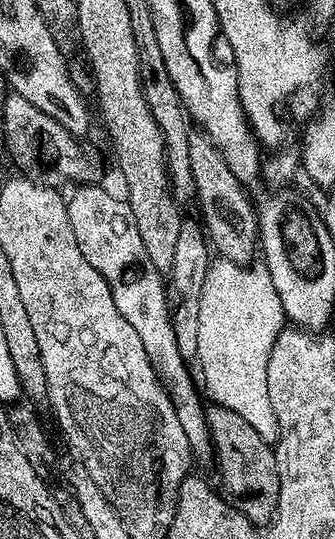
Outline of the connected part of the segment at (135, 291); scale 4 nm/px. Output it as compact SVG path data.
M95 183L95 184L83 184L81 186L75 187L73 189L74 193L72 193L71 196L68 196L68 199L66 200L66 209L68 210L68 222L72 222L72 234L76 234L76 242L80 246L80 254L84 254L84 258L88 258L88 262L92 266L92 270L100 270L100 274L104 278L104 282L108 282L108 290L112 290L112 302L116 302L116 310L120 310L120 314L124 314L124 318L128 322L128 326L132 326L132 330L136 330L136 334L140 334L140 342L144 342L144 354L148 354L148 358L150 359L150 365L153 366L154 371L158 373L162 383L165 384L166 391L169 392L171 395L170 401L172 402L172 406L176 410L176 418L180 418L180 426L184 426L184 435L186 435L188 438L188 446L190 447L191 457L193 457L193 459L195 461L198 461L198 460L207 460L207 462L213 461L214 447L212 446L212 434L208 430L208 422L206 421L207 405L205 403L202 404L202 400L204 401L203 393L200 391L199 385L196 383L196 380L195 380L196 385L194 385L194 380L192 377L190 377L190 368L188 365L186 365L186 364L189 364L187 357L184 357L180 354L180 348L178 346L178 343L176 342L176 334L174 333L174 323L172 321L172 306L171 306L171 303L169 301L168 301L168 303L166 302L166 296L167 296L167 300L168 300L168 284L167 284L167 281L164 279L163 273L152 262L152 258L148 258L148 250L144 250L144 242L142 241L142 239L140 239L140 230L136 230L136 218L132 214L132 206L130 205L129 200L127 200L125 198L119 198L119 200L117 200L117 198L114 197L112 193L105 192L105 190L102 188L104 188L104 187L99 186L97 183Z

